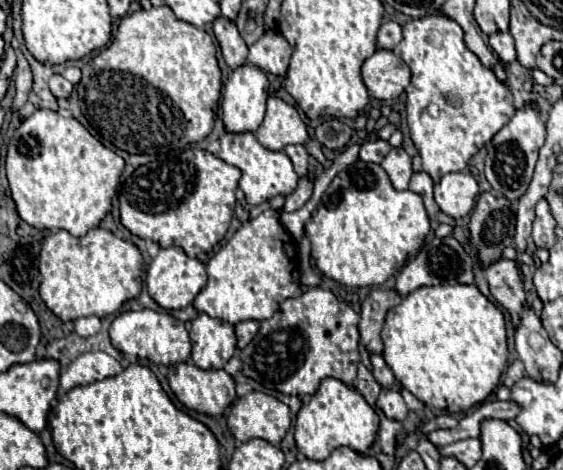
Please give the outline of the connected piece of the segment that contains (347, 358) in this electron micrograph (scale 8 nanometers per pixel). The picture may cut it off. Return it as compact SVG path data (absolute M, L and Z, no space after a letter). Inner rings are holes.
M319 286L305 290L301 296L281 302L277 312L261 322L253 342L239 352L241 370L247 378L267 390L291 396L311 396L323 378L331 376L351 384L357 376L359 362L359 314L345 302L339 302L331 290Z

